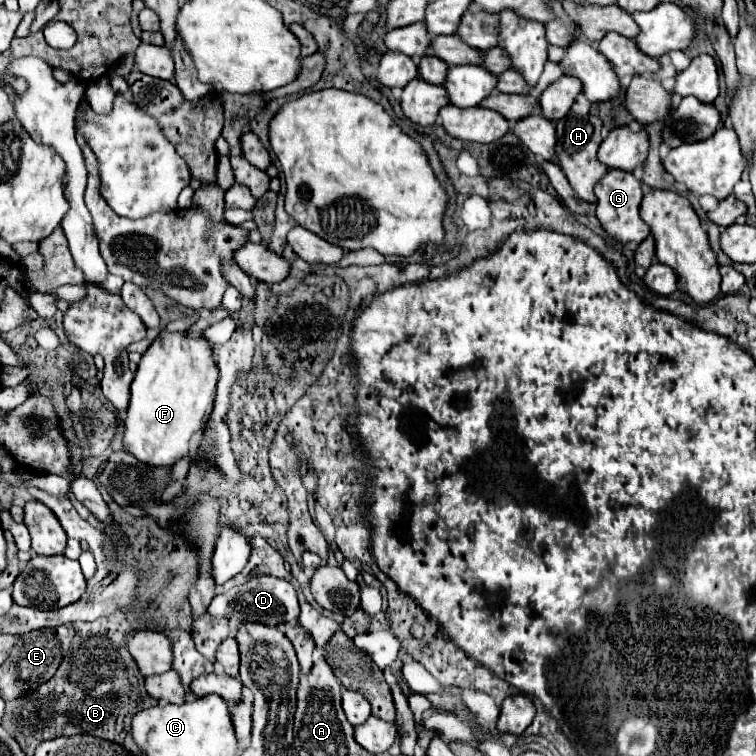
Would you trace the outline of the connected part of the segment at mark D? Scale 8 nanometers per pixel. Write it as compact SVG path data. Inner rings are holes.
M261 576L253 578L241 586L233 586L225 594L219 594L211 600L209 614L213 616L223 616L233 622L261 622L269 626L277 626L283 622L293 622L299 616L299 602L297 602L297 592L295 588L281 578L275 576Z

